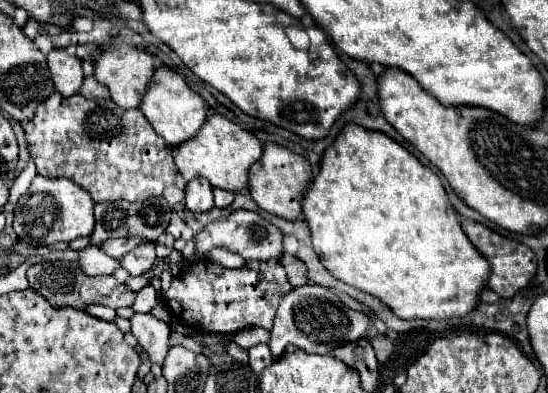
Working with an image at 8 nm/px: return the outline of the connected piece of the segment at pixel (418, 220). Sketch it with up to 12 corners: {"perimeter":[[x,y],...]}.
{"perimeter":[[346,125],[302,209],[400,319],[466,317],[488,261],[440,177]]}

